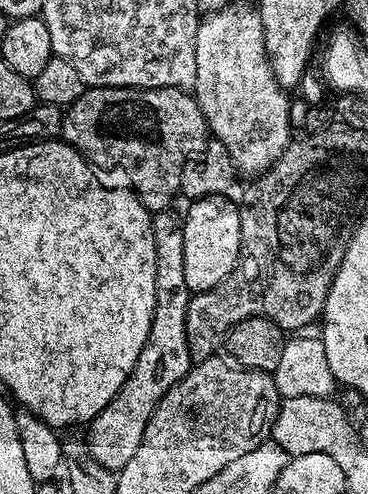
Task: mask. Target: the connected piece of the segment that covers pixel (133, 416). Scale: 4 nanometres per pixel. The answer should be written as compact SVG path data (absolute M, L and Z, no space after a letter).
M175 207L163 208L152 213L154 246L156 247L156 273L154 274L154 318L150 322L150 334L134 370L126 378L122 390L87 425L88 452L102 466L119 470L134 458L138 446L142 446L142 434L146 434L146 422L150 414L162 402L166 390L170 390L185 376L194 363L190 346L186 346L186 306L189 290L184 272L184 217Z

